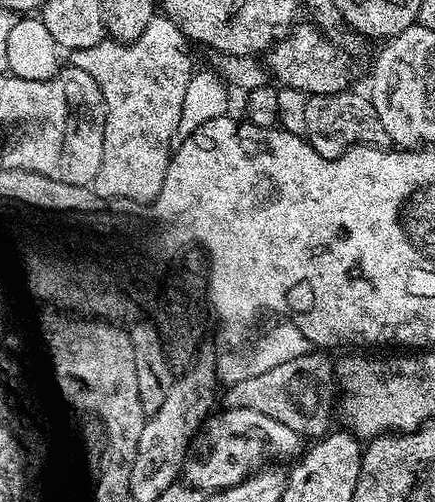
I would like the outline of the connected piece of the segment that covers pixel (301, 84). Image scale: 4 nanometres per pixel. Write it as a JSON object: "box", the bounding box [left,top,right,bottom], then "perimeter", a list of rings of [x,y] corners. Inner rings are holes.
{"box":[266,22,352,95],"perimeter":[[[297,22],[283,39],[277,39],[267,52],[266,66],[277,84],[302,89],[309,95],[333,95],[349,90],[352,79],[352,59],[319,27],[311,22]]]}

